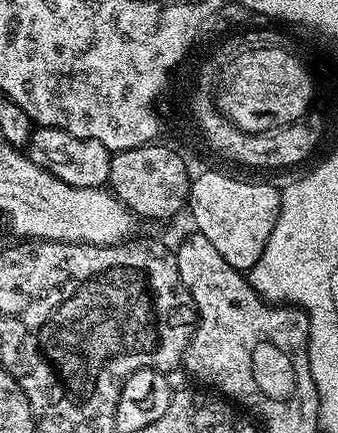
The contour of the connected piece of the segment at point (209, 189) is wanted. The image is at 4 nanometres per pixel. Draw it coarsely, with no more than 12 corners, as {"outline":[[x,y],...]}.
{"outline":[[208,170],[191,179],[193,227],[251,272],[281,191]]}

